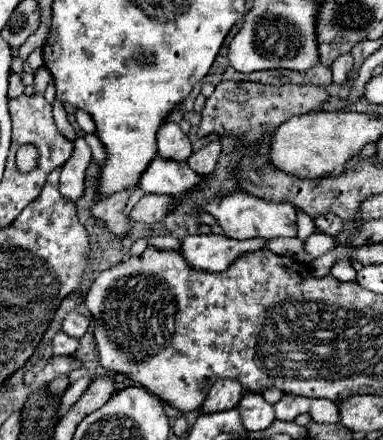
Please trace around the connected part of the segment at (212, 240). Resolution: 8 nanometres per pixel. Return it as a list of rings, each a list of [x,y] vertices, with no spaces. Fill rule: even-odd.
[[[203,234],[203,236],[187,236],[183,240],[183,256],[185,260],[199,270],[205,272],[225,272],[239,256],[247,252],[265,250],[263,238],[251,240],[233,240],[219,234]]]

